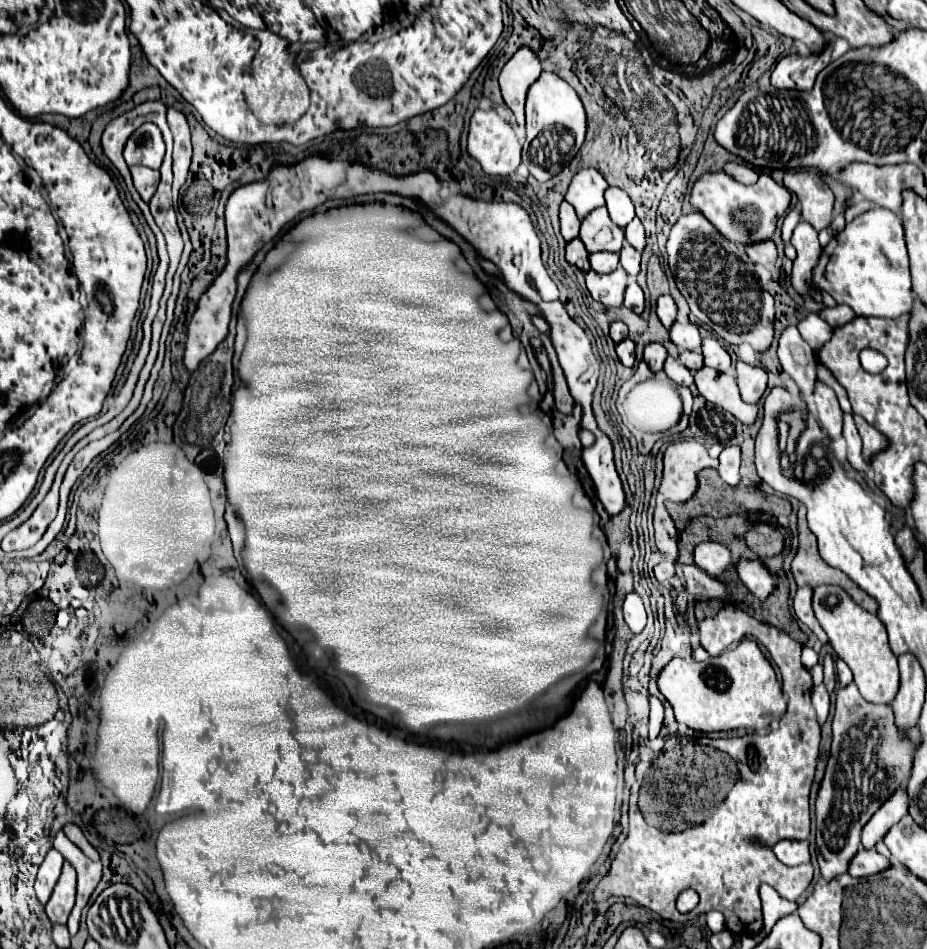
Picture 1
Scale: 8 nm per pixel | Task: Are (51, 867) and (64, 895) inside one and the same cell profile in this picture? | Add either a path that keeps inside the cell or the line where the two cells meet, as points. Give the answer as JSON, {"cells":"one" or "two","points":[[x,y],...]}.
{"cells":"two","points":[[45,905],[49,902],[49,899],[53,894],[55,885],[57,884],[59,877],[61,876],[64,862]]}

